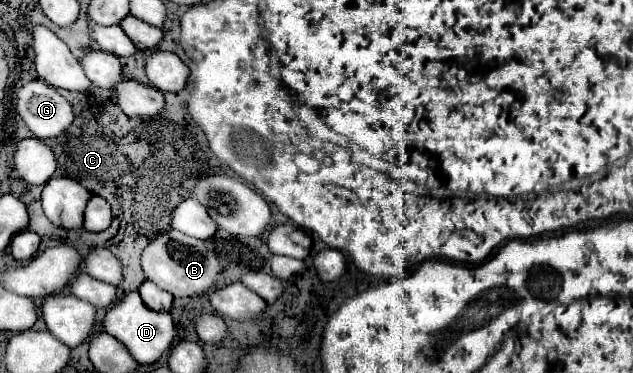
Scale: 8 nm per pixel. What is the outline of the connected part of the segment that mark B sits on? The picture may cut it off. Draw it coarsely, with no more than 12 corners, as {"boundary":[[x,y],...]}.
{"boundary":[[178,230],[142,250],[148,280],[176,298],[204,294],[222,264]]}

